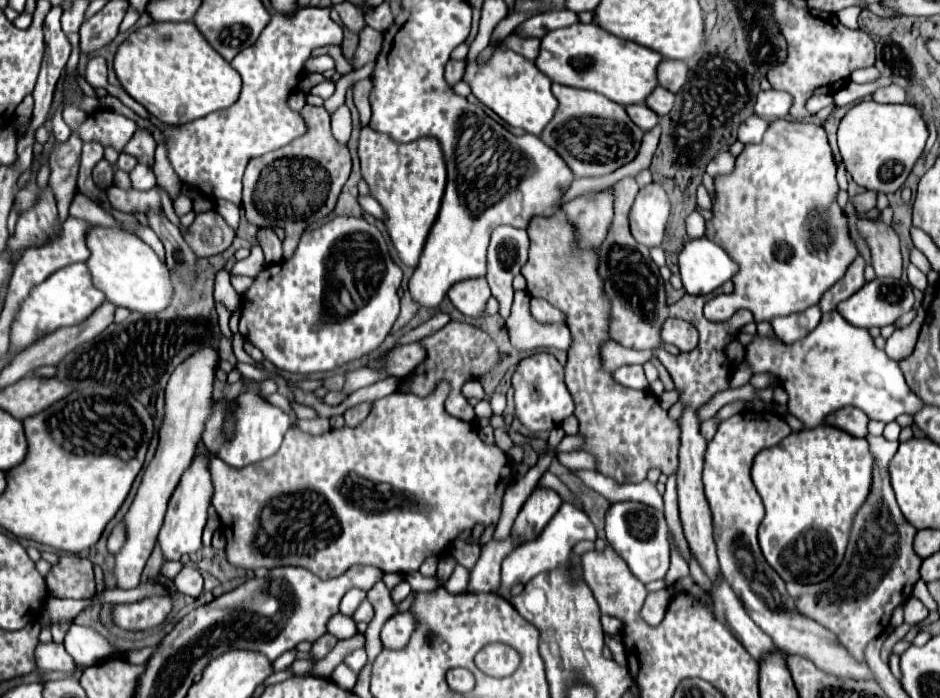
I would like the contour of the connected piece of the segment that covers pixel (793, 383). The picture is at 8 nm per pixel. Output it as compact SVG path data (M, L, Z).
M836 310L822 314L820 324L794 344L756 334L746 346L744 362L750 366L752 374L770 372L782 382L782 388L790 398L790 414L804 422L806 428L820 426L830 412L844 406L856 406L870 420L880 422L892 422L900 414L914 416L920 406L924 406L904 382L898 362L874 346L868 330L852 326Z

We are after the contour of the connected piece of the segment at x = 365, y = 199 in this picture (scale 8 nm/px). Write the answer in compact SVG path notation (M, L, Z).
M359 196L358 202L362 209L379 220L385 219L385 212L381 205L371 196Z

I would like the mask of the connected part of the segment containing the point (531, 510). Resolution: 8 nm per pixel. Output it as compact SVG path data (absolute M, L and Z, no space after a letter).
M536 486L524 502L524 506L514 522L512 534L520 534L526 540L534 540L538 536L538 532L542 532L544 526L550 522L550 518L558 512L560 504L562 504L562 500L552 488Z

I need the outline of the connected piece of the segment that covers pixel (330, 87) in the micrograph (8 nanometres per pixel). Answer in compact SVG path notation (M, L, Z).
M323 81L322 84L318 84L318 86L314 86L312 90L310 90L310 94L317 95L322 97L323 99L327 99L332 94L334 94L334 90L336 90L336 86L329 81Z

